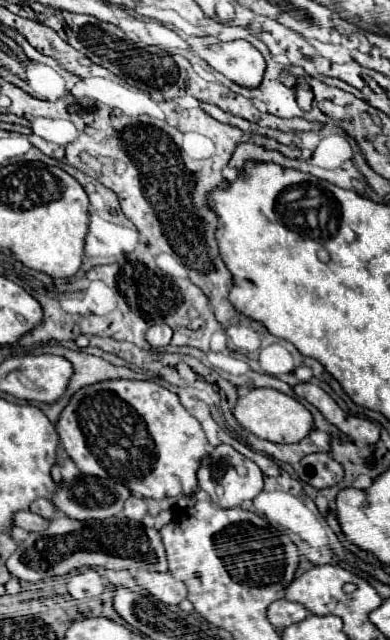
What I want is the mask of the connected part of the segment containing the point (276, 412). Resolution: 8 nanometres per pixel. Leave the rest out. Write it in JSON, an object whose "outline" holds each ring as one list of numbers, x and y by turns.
{"outline":[[254,387,246,395,238,397,234,407,234,417,246,431,274,443,298,443,312,431,310,411,298,399,268,387]]}

